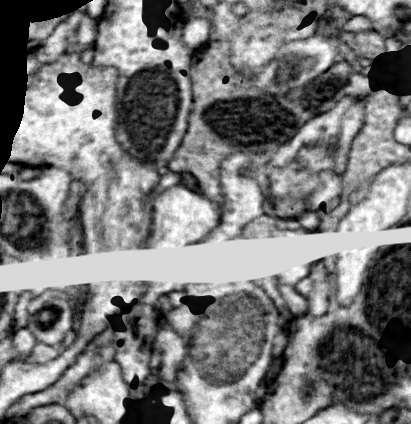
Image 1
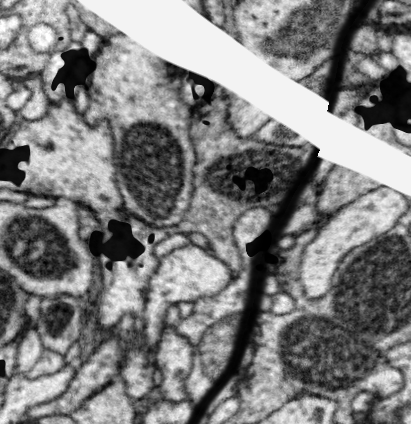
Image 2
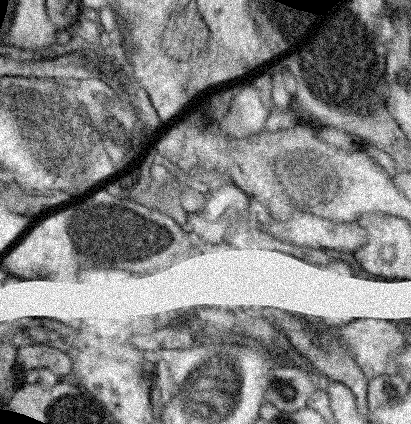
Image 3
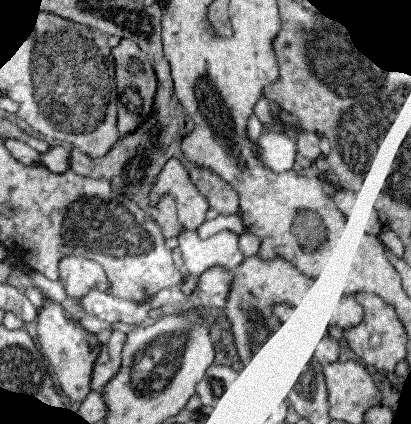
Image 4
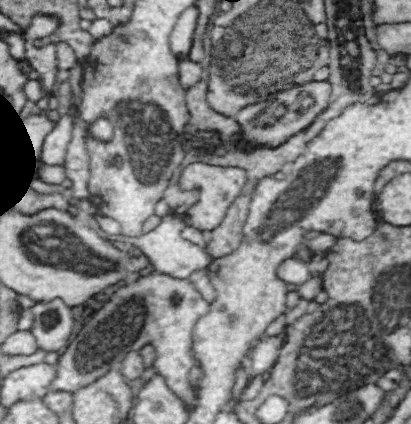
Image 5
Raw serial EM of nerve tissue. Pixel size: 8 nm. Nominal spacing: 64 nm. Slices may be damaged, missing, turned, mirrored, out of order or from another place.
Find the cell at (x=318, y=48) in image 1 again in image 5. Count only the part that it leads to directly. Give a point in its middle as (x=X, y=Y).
(x=268, y=125)

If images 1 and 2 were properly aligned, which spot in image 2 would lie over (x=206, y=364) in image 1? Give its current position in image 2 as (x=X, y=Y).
(x=211, y=369)

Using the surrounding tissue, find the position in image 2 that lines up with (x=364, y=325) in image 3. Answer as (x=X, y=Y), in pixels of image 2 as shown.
(x=126, y=412)

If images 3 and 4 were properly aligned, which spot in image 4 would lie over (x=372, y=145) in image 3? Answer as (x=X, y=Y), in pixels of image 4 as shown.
(x=393, y=231)

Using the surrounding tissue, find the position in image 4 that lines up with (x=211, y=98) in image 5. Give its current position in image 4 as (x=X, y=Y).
(x=95, y=155)

